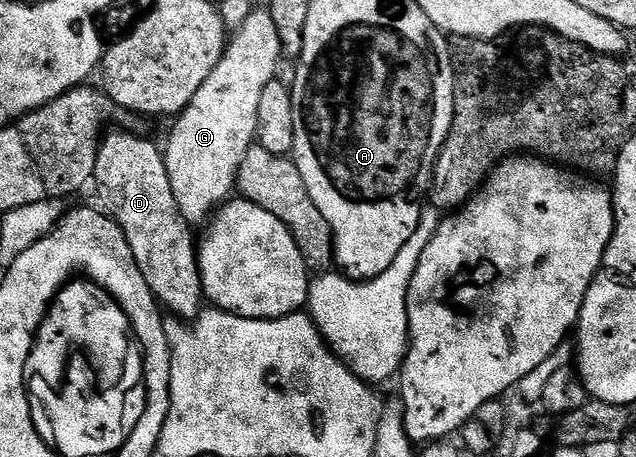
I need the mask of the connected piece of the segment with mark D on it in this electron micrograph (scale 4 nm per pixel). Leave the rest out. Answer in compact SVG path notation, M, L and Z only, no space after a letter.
M106 132L101 138L101 146L95 159L93 181L97 185L98 195L101 196L100 204L107 210L108 216L117 222L123 235L127 235L127 241L131 243L131 255L135 255L135 263L139 263L139 271L143 271L143 279L147 279L147 287L151 287L157 304L168 312L170 309L174 318L196 317L203 309L201 272L197 266L198 246L195 244L195 237L193 241L194 230L187 219L183 219L179 203L175 203L171 179L167 179L165 154L159 145L145 137L136 137L133 133Z

